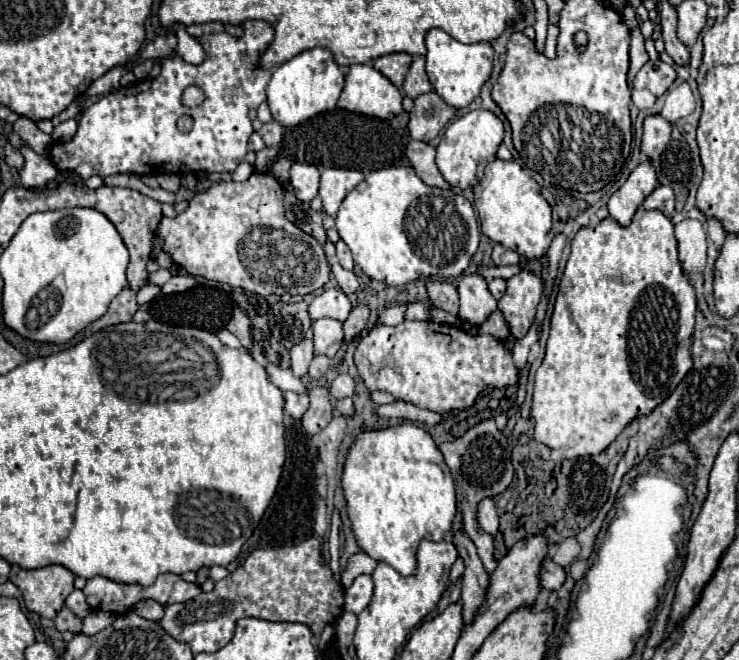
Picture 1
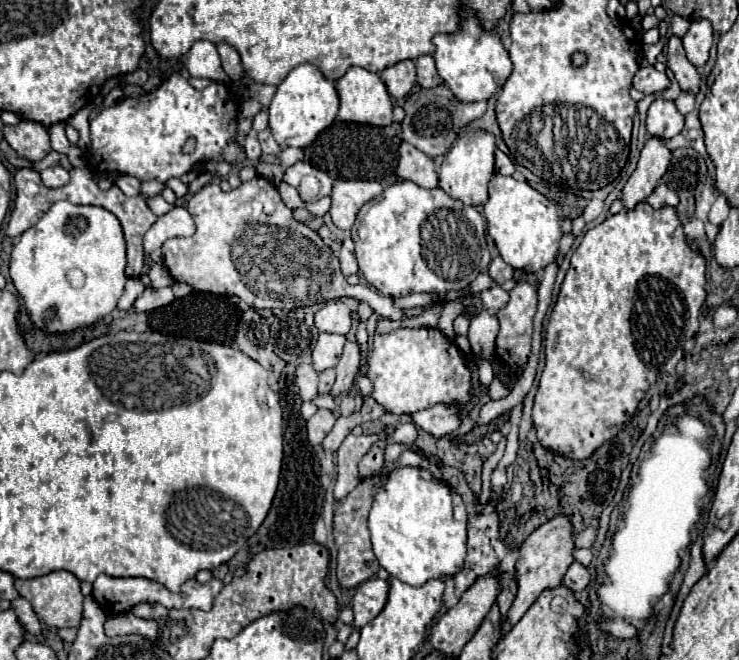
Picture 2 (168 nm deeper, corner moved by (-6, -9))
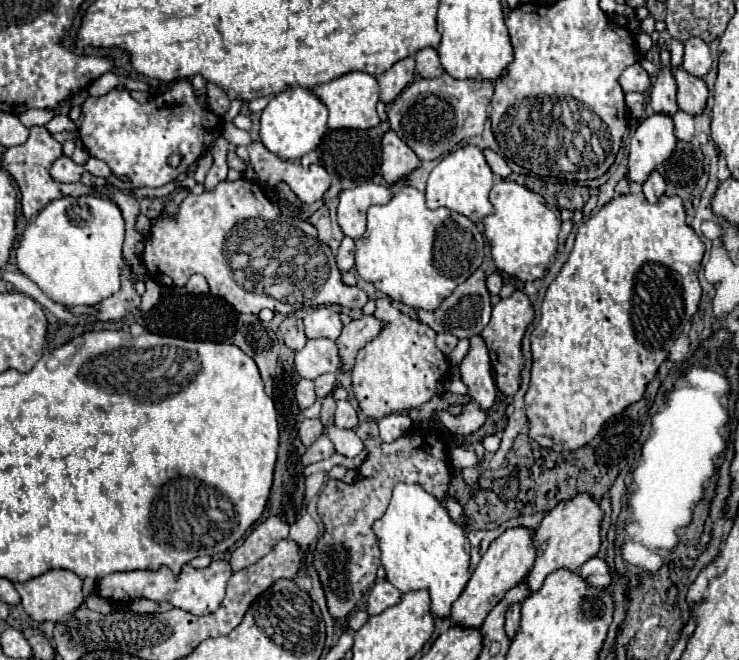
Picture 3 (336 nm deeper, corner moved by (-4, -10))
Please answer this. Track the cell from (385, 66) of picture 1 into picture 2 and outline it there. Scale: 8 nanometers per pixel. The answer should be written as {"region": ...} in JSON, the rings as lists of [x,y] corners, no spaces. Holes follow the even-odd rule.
{"region":[[[409,59],[399,61],[397,65],[391,65],[385,71],[381,71],[379,77],[387,85],[391,99],[403,99],[415,87],[415,65]]]}

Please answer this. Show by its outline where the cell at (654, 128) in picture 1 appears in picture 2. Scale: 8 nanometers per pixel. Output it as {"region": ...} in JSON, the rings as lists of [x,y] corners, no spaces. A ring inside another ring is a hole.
{"region":[[[655,99],[647,113],[647,133],[653,137],[671,139],[683,129],[683,115],[677,111],[675,101],[669,99]]]}

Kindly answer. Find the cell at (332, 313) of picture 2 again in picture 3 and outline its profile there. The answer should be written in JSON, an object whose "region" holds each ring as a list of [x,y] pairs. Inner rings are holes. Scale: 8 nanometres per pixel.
{"region":[[[333,306],[315,308],[311,314],[307,314],[303,318],[303,322],[305,322],[307,338],[337,340],[343,330],[343,322],[339,318],[339,312]]]}

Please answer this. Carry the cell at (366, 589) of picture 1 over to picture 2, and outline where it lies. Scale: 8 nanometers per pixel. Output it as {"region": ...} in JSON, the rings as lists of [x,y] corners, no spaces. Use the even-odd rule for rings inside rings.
{"region":[[[371,577],[357,587],[357,593],[353,597],[355,629],[361,629],[381,613],[381,609],[387,603],[387,593],[389,593],[389,581],[383,581],[379,577]]]}

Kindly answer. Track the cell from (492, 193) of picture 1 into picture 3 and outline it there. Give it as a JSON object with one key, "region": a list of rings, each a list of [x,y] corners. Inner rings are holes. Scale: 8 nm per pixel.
{"region":[[[497,180],[491,188],[489,200],[495,212],[485,216],[483,224],[497,268],[523,282],[541,278],[551,258],[557,254],[557,236],[561,228],[557,212],[547,206],[543,196],[511,180]]]}

